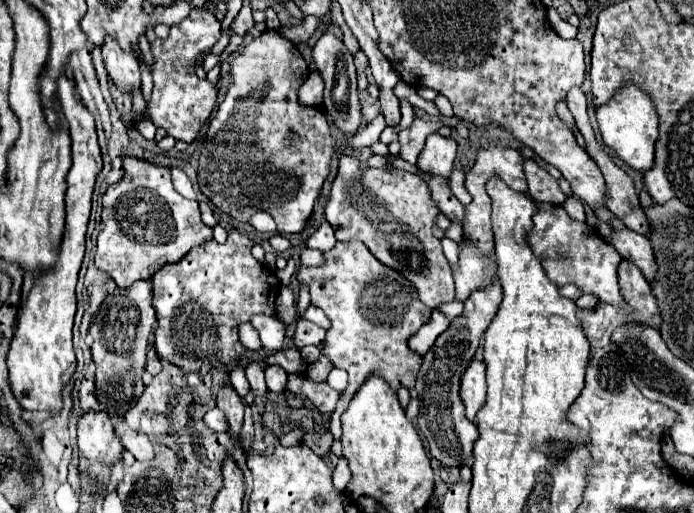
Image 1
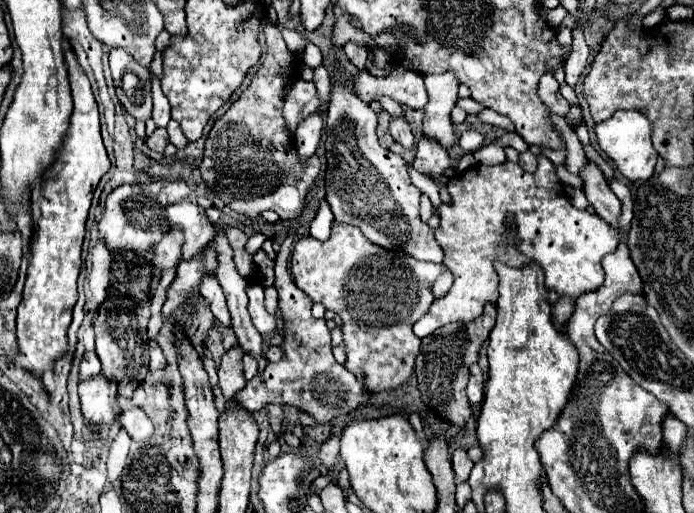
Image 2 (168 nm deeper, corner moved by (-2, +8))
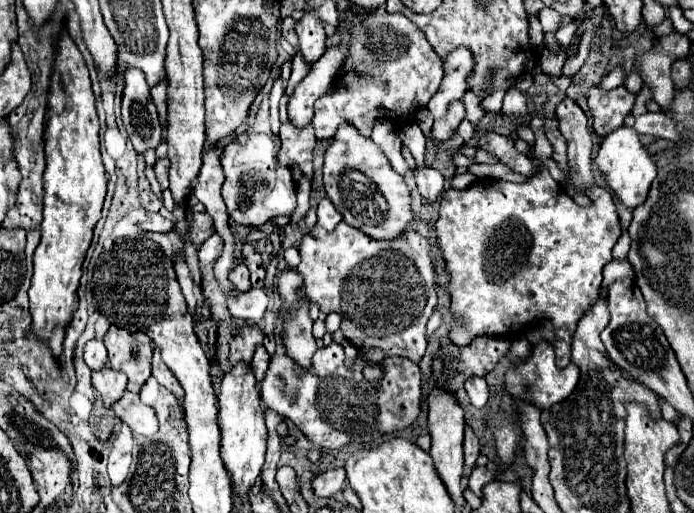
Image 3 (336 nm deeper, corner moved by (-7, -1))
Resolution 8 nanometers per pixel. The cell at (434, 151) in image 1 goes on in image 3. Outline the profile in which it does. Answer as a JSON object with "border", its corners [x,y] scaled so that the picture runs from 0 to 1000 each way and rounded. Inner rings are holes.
{"border":[[[659,92],[656,99],[650,99],[650,107],[644,107],[644,115],[638,119],[638,158],[633,177],[624,185],[624,193],[618,197],[615,212],[624,220],[627,232],[638,228],[644,220],[644,209],[653,193],[664,193],[667,181],[676,173],[676,146],[682,142],[684,119],[679,99],[673,99],[673,92]]]}

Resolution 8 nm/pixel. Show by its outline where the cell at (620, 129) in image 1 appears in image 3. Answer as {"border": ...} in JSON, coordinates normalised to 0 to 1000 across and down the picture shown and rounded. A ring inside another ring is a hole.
{"border":[[[892,248],[883,259],[878,259],[863,287],[863,298],[857,306],[857,322],[863,326],[875,365],[895,392],[895,400],[901,400],[903,407],[915,407],[915,404],[929,396],[938,353],[947,341],[947,326],[938,314],[938,302],[929,294],[927,279],[921,275],[921,263],[915,263],[915,251]]]}

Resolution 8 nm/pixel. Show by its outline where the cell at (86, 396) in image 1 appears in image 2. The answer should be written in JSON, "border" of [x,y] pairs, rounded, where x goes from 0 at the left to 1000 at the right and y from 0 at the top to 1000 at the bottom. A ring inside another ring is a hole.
{"border":[[[124,686],[118,706],[115,706],[115,745],[121,741],[130,741],[135,733],[144,729],[144,706],[141,706],[141,694],[135,686]]]}

